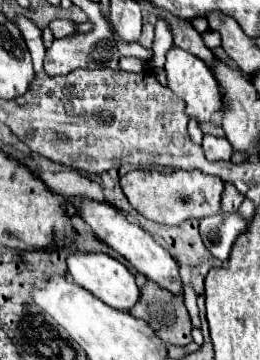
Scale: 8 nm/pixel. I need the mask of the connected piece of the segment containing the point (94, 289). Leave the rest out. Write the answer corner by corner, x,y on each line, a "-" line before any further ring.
75,252
67,258
67,266
69,266
69,274
75,280
75,284
79,284
81,288
85,288
93,296
97,296
107,306
111,306
115,310
121,310
121,312
129,312
137,304
141,292
135,284
135,276
121,262
117,262
115,258
111,258
107,254

